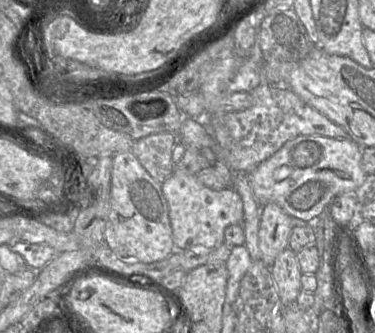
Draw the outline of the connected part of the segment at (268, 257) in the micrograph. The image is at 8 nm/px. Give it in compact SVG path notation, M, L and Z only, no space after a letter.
M267 203L260 208L258 246L261 260L270 268L277 255L288 248L293 228L292 217L275 203Z

